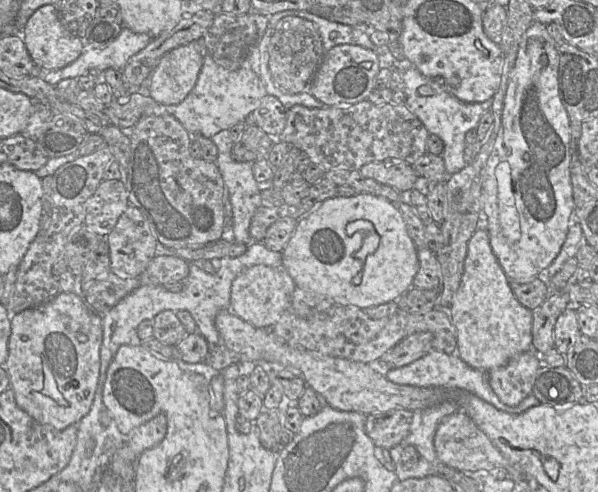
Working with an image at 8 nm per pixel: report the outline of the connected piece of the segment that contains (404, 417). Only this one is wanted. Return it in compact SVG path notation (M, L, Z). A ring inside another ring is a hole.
M394 409L366 416L365 432L375 446L390 449L404 439L412 423L413 412Z

